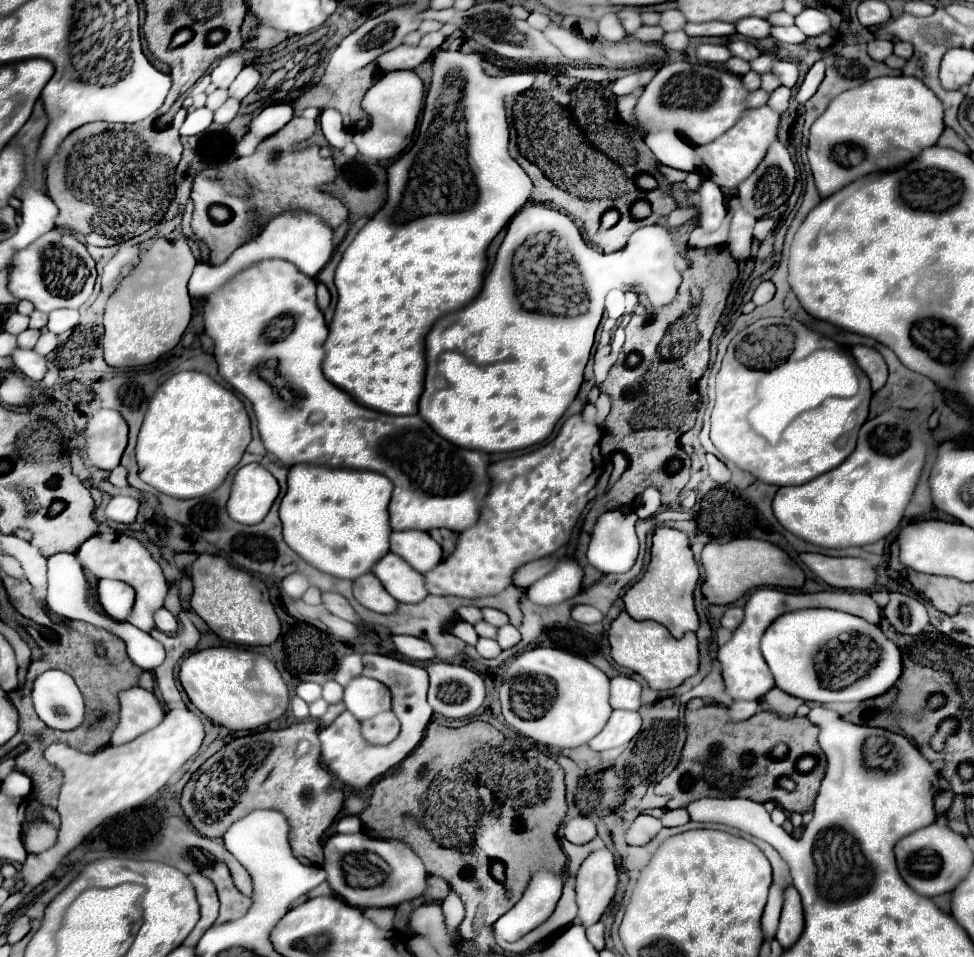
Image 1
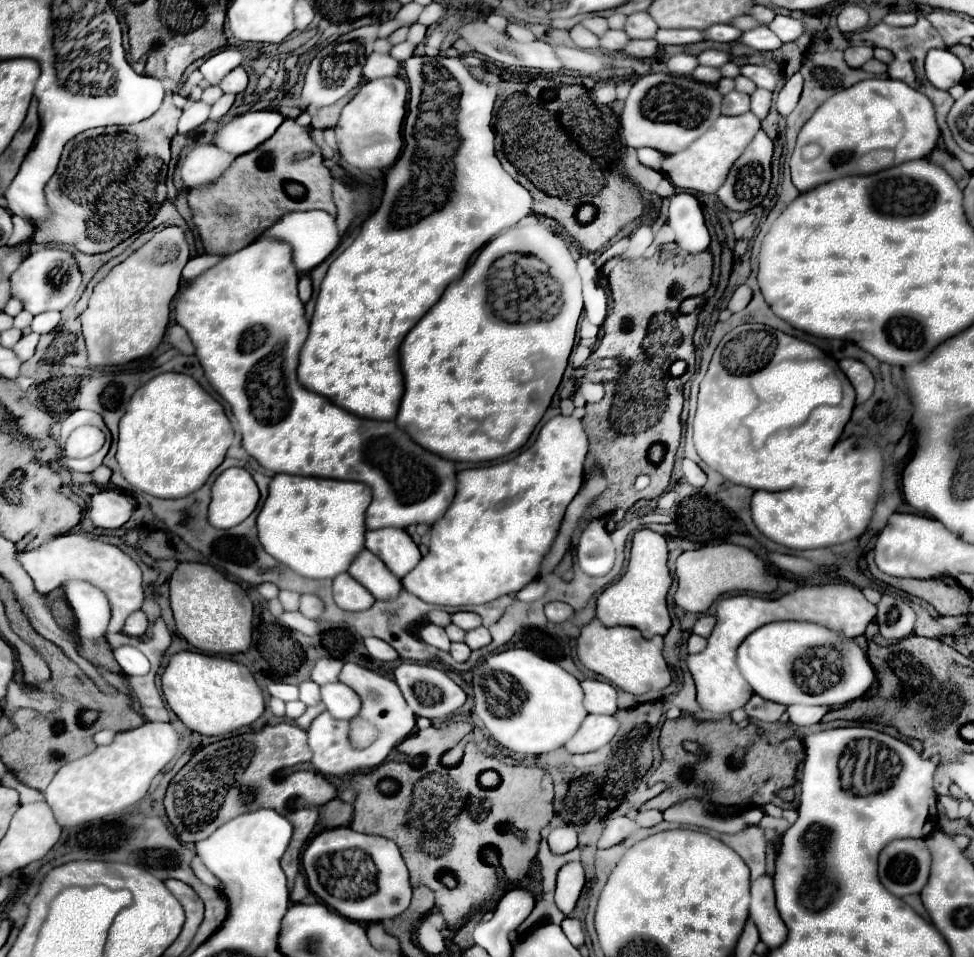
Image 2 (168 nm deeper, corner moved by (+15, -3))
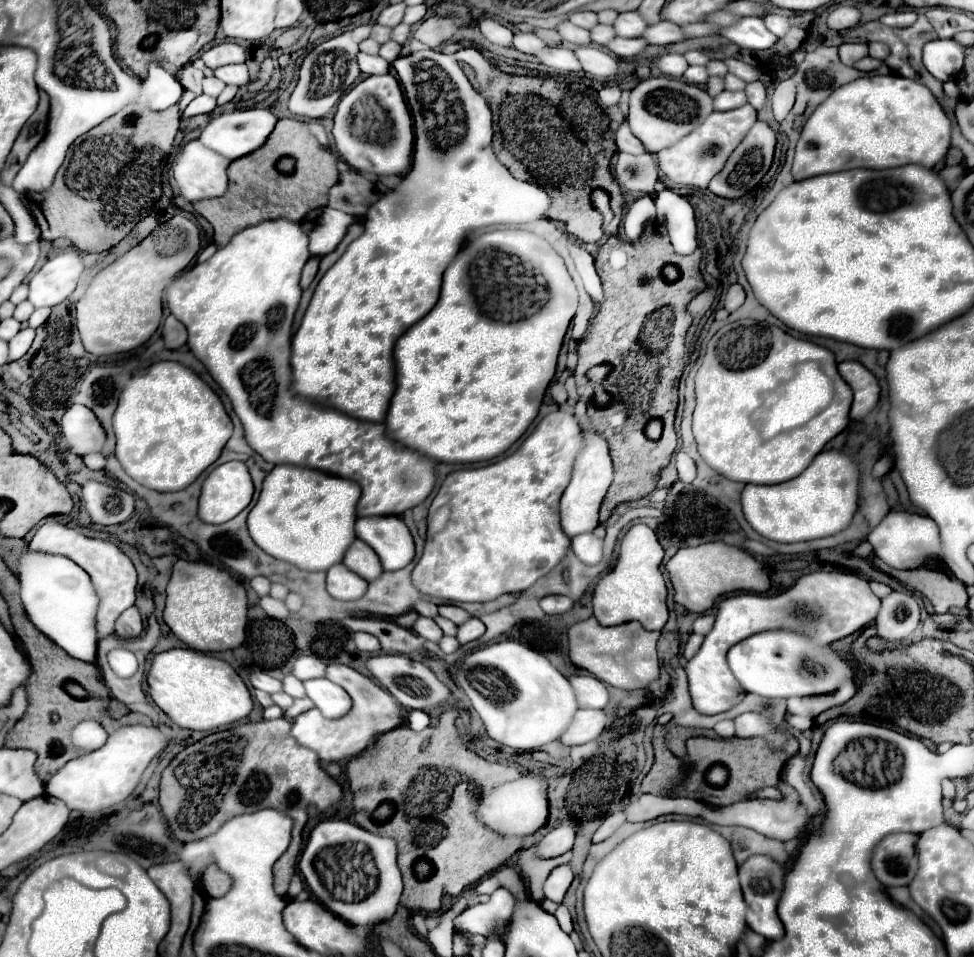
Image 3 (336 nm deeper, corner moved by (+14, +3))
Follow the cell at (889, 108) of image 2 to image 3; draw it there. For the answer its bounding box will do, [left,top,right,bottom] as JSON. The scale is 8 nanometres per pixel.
[792,74,950,180]

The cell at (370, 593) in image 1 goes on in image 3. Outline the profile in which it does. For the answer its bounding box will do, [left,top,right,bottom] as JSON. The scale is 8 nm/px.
[326,564,368,600]

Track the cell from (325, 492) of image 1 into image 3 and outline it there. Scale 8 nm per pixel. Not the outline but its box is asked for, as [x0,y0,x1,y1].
[248,466,362,572]

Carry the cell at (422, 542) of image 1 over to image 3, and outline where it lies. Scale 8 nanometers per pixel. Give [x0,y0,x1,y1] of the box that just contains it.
[356,516,414,572]

